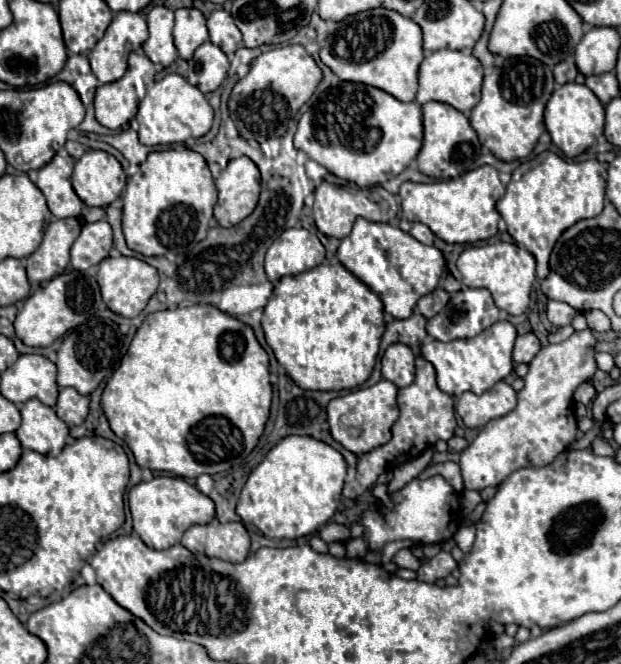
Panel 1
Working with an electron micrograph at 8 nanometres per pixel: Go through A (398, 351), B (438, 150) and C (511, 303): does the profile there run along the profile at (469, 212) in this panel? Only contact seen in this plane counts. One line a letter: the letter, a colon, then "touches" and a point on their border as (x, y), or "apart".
A: apart
B: touches (452, 177)
C: touches (480, 242)

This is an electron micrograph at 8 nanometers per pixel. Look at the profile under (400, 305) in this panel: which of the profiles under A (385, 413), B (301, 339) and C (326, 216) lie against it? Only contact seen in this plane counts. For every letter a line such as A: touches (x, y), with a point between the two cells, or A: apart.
A: apart
B: touches (364, 285)
C: touches (368, 221)

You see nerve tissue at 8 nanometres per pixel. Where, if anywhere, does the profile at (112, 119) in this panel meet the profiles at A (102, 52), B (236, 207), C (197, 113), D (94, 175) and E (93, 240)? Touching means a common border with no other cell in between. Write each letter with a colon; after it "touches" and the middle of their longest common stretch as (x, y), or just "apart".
A: touches (126, 69)
B: apart
C: touches (143, 97)
D: apart
E: apart

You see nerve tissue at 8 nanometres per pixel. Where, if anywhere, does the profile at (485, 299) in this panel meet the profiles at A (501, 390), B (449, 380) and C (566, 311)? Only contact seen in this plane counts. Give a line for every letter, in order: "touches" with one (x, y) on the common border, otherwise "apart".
A: apart
B: touches (463, 338)
C: apart

